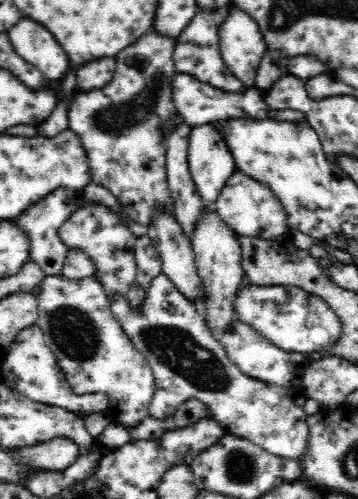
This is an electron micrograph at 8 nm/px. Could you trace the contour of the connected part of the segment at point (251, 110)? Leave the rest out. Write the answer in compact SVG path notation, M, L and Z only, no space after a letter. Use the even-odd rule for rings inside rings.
M181 72L175 73L171 86L171 97L176 111L184 117L185 123L192 127L209 124L221 119L233 119L233 117L247 117L247 119L271 118L293 121L294 123L305 120L305 114L299 113L299 111L275 111L267 108L267 104L265 104L265 100L263 100L263 96L261 96L257 87L239 93L225 92Z

